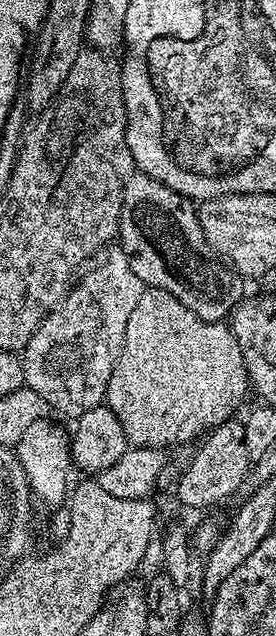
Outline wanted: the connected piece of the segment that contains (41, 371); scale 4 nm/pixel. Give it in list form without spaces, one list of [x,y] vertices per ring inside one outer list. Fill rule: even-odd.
[[[105,249],[100,260],[93,270],[85,269],[79,275],[60,305],[41,320],[22,351],[24,386],[38,392],[53,411],[69,414],[72,420],[105,401],[110,372],[114,372],[114,364],[122,352],[130,311],[146,288],[134,276],[134,268],[130,268],[123,250]]]

